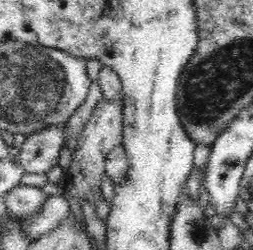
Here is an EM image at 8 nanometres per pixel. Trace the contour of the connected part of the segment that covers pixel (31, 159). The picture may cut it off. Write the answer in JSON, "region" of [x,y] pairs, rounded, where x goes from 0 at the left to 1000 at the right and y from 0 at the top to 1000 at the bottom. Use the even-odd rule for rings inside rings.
{"region":[[[265,484],[190,500],[103,544],[63,628],[95,696],[186,692],[206,668],[229,660],[237,604],[257,580],[249,532],[261,496]]]}

